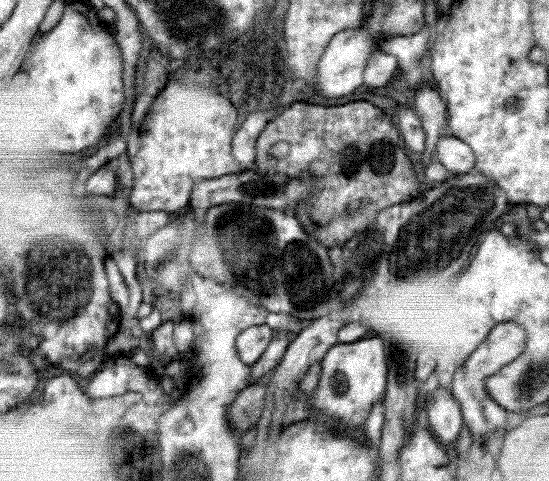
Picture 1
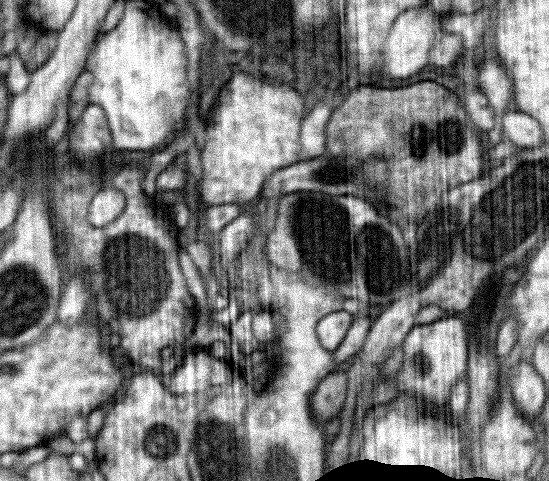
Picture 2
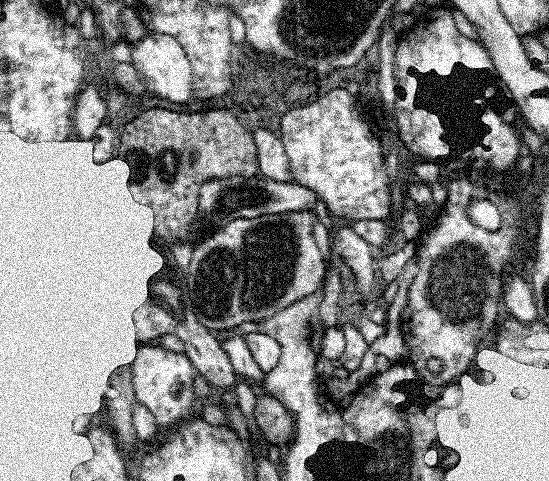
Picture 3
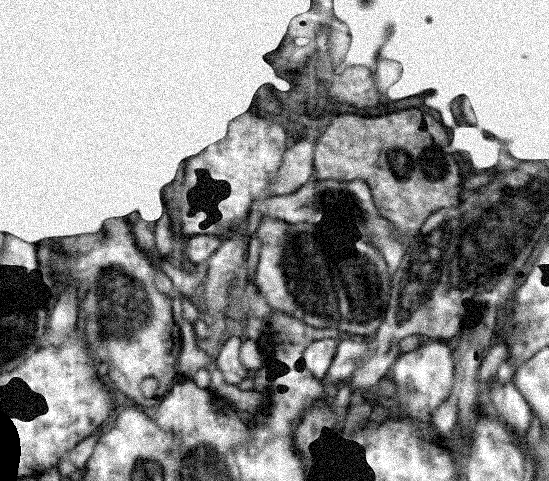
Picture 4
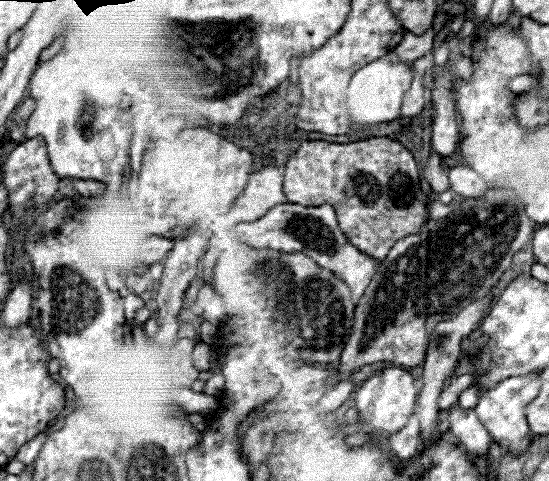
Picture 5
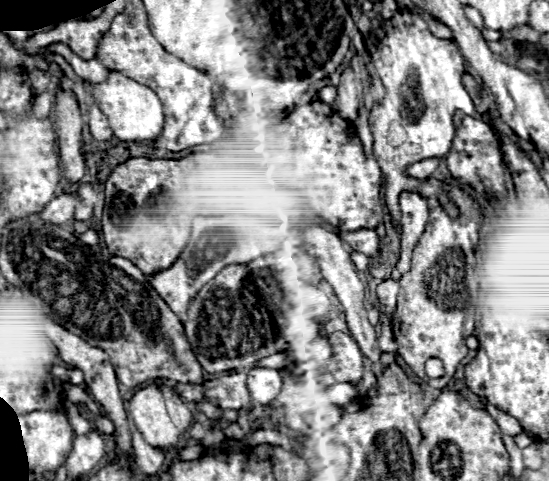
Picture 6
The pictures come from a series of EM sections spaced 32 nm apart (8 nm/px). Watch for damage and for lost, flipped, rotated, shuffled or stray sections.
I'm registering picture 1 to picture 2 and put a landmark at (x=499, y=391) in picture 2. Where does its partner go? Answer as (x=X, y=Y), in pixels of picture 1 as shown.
(x=416, y=414)

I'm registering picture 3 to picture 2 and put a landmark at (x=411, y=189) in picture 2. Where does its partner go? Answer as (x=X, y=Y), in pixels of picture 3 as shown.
(x=177, y=216)

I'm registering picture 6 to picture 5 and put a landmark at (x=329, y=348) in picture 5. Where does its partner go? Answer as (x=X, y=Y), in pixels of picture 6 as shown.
(x=212, y=360)

